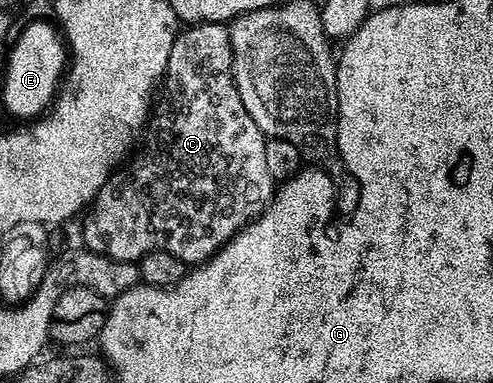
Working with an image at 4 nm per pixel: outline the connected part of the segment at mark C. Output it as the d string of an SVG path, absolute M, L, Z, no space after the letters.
M227 24L188 25L177 32L174 47L170 47L170 59L162 78L162 92L155 102L154 112L146 122L146 128L142 133L142 144L135 150L135 153L127 162L127 165L129 164L128 174L125 177L120 177L121 175L108 177L106 183L96 192L94 204L87 210L86 216L88 218L84 221L82 245L92 253L113 257L119 261L139 262L144 254L161 249L183 261L185 266L195 267L210 260L235 233L239 233L245 225L253 221L267 207L274 192L274 182L270 171L266 171L266 138L258 127L258 123L254 123L254 119L250 119L250 111L246 111L246 107L242 107L242 95L238 95L238 87L234 83L234 75L232 74L232 48L230 47Z

